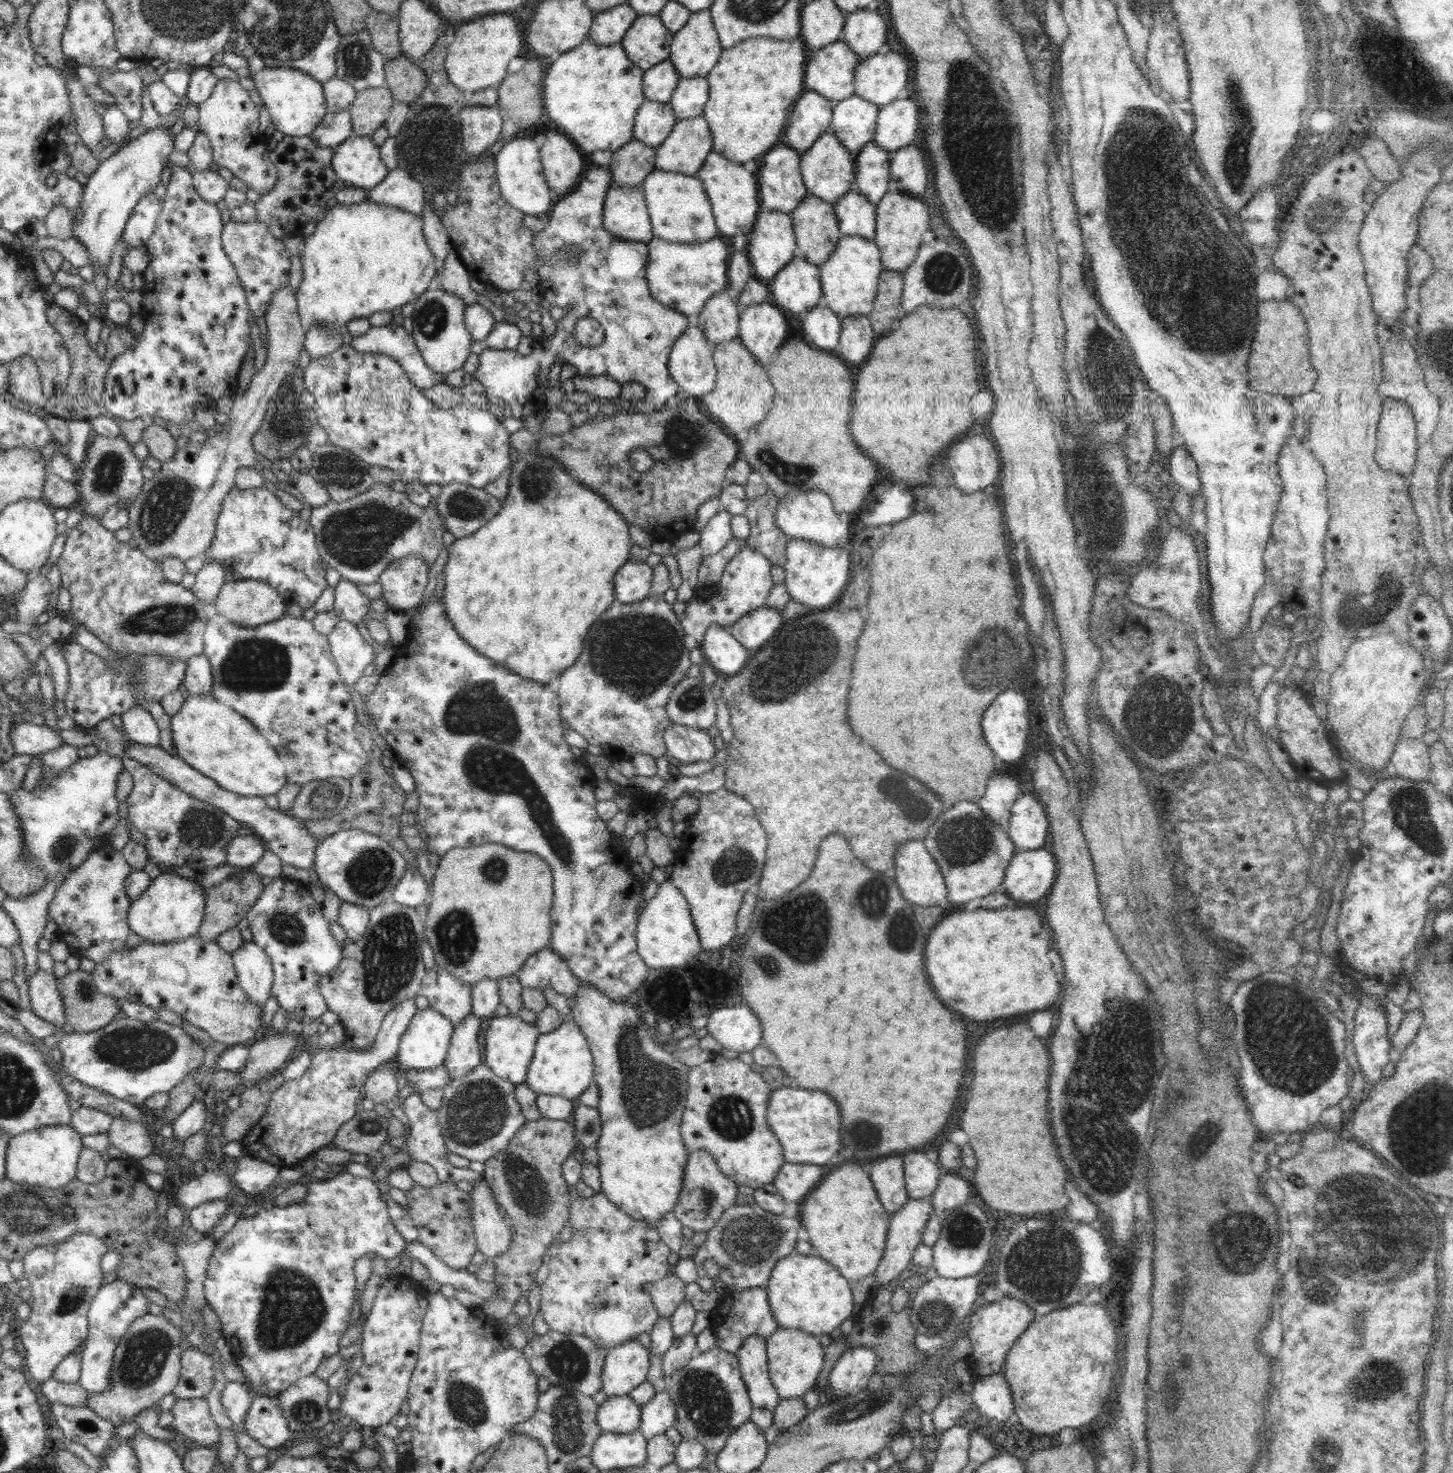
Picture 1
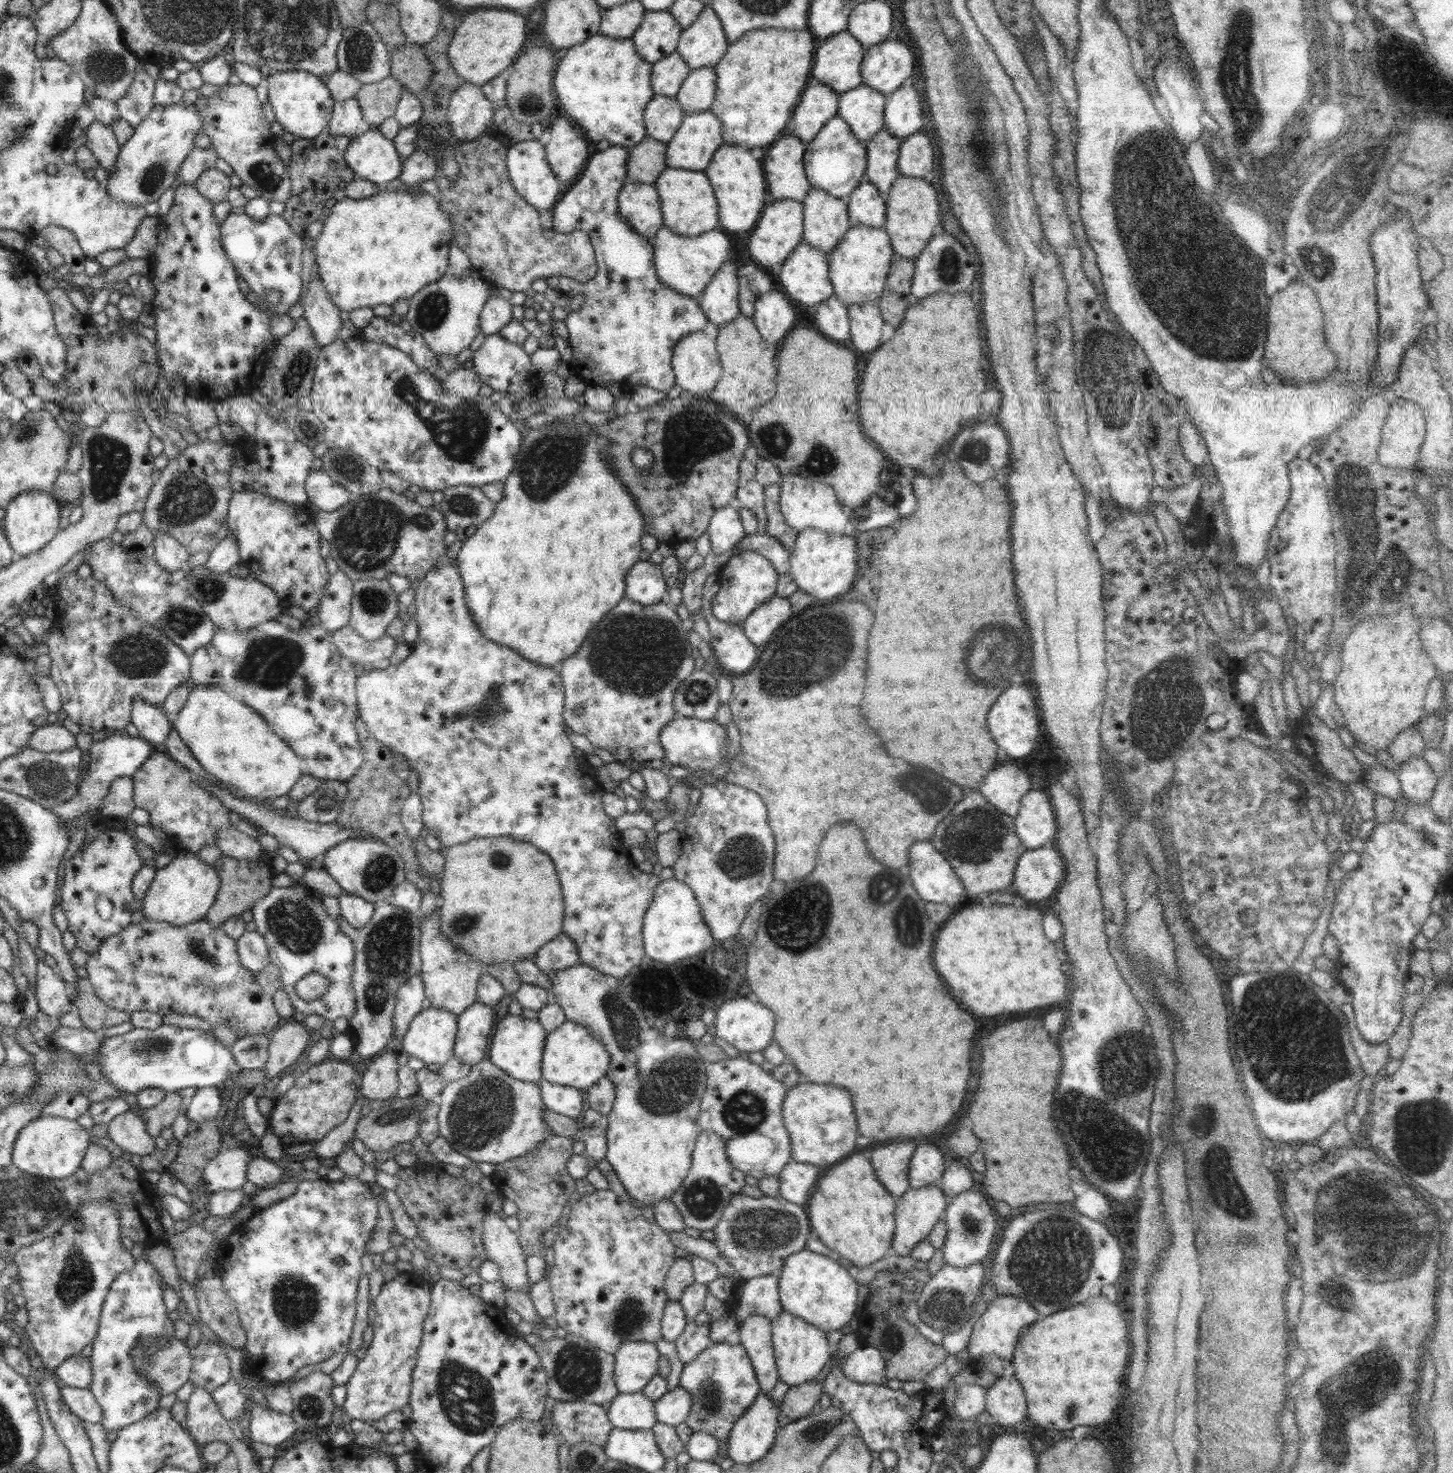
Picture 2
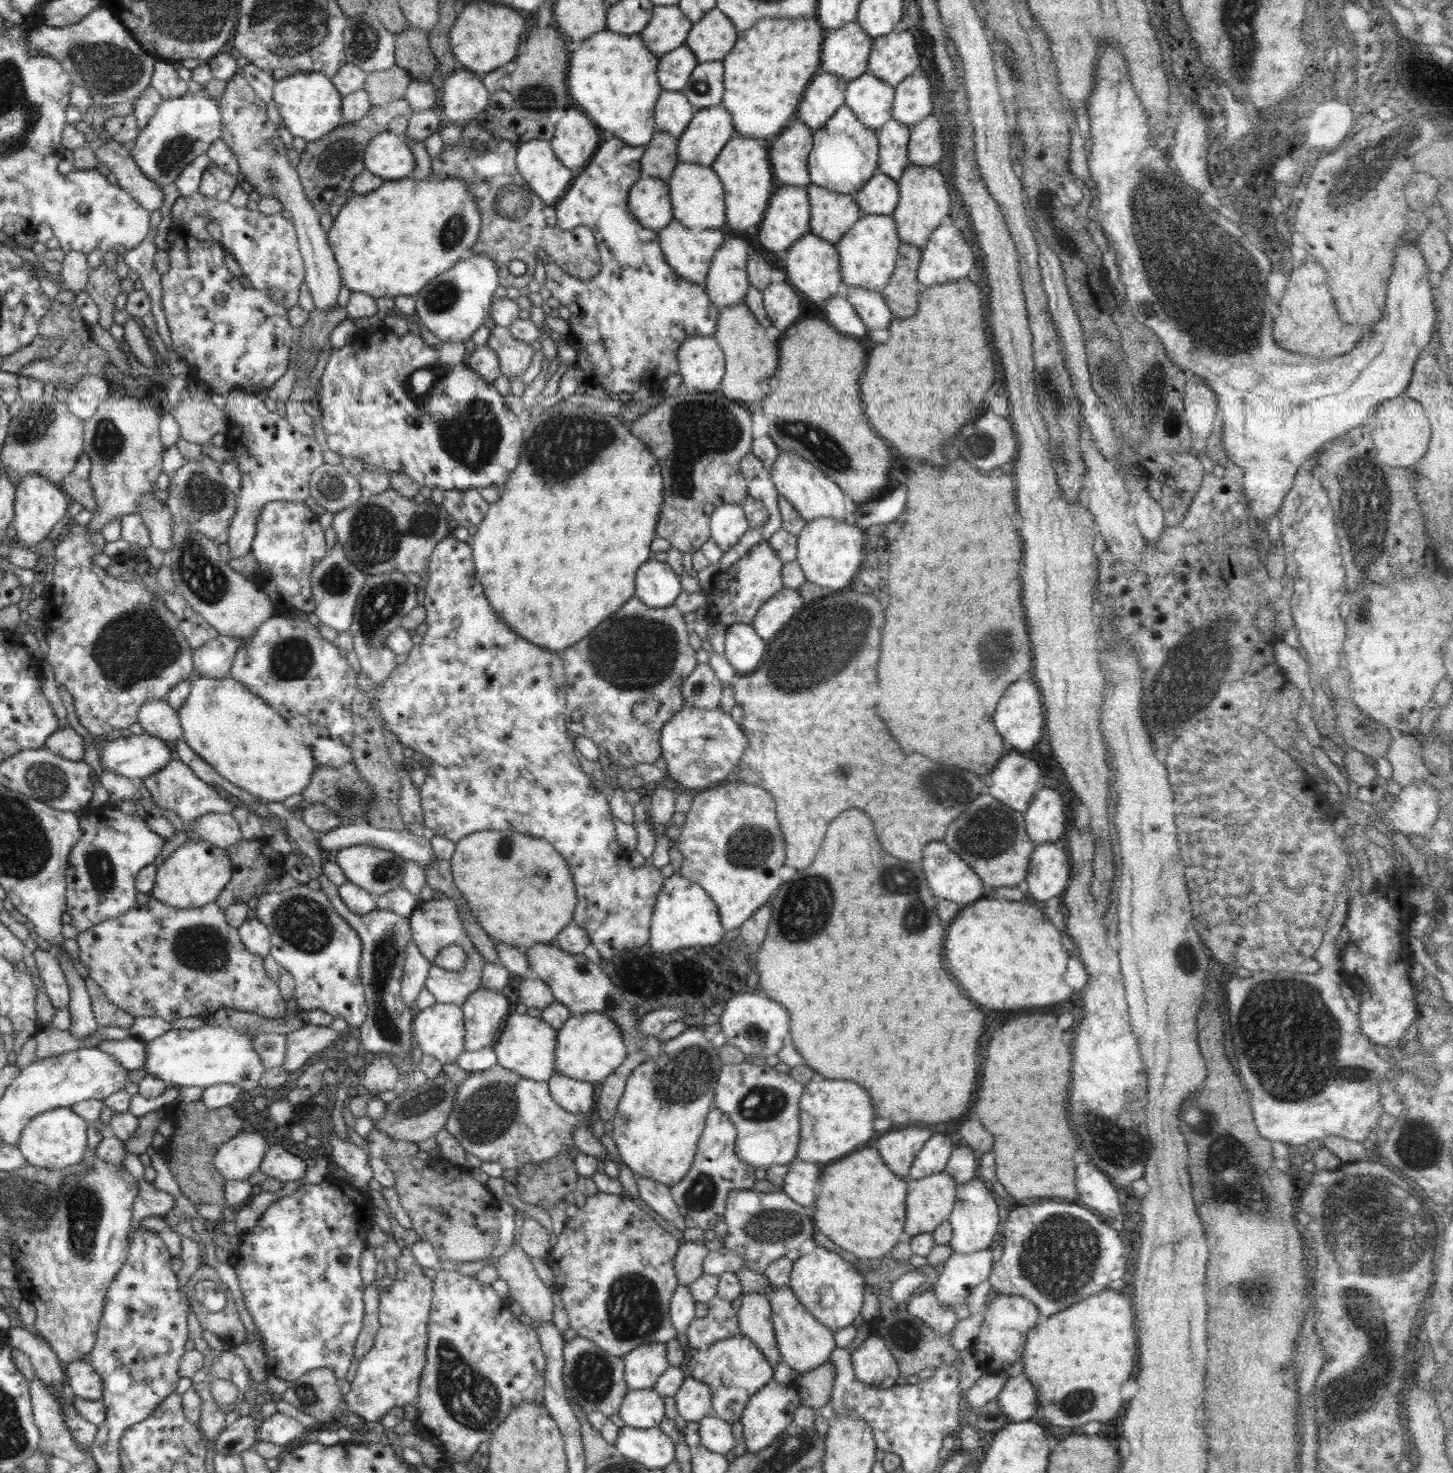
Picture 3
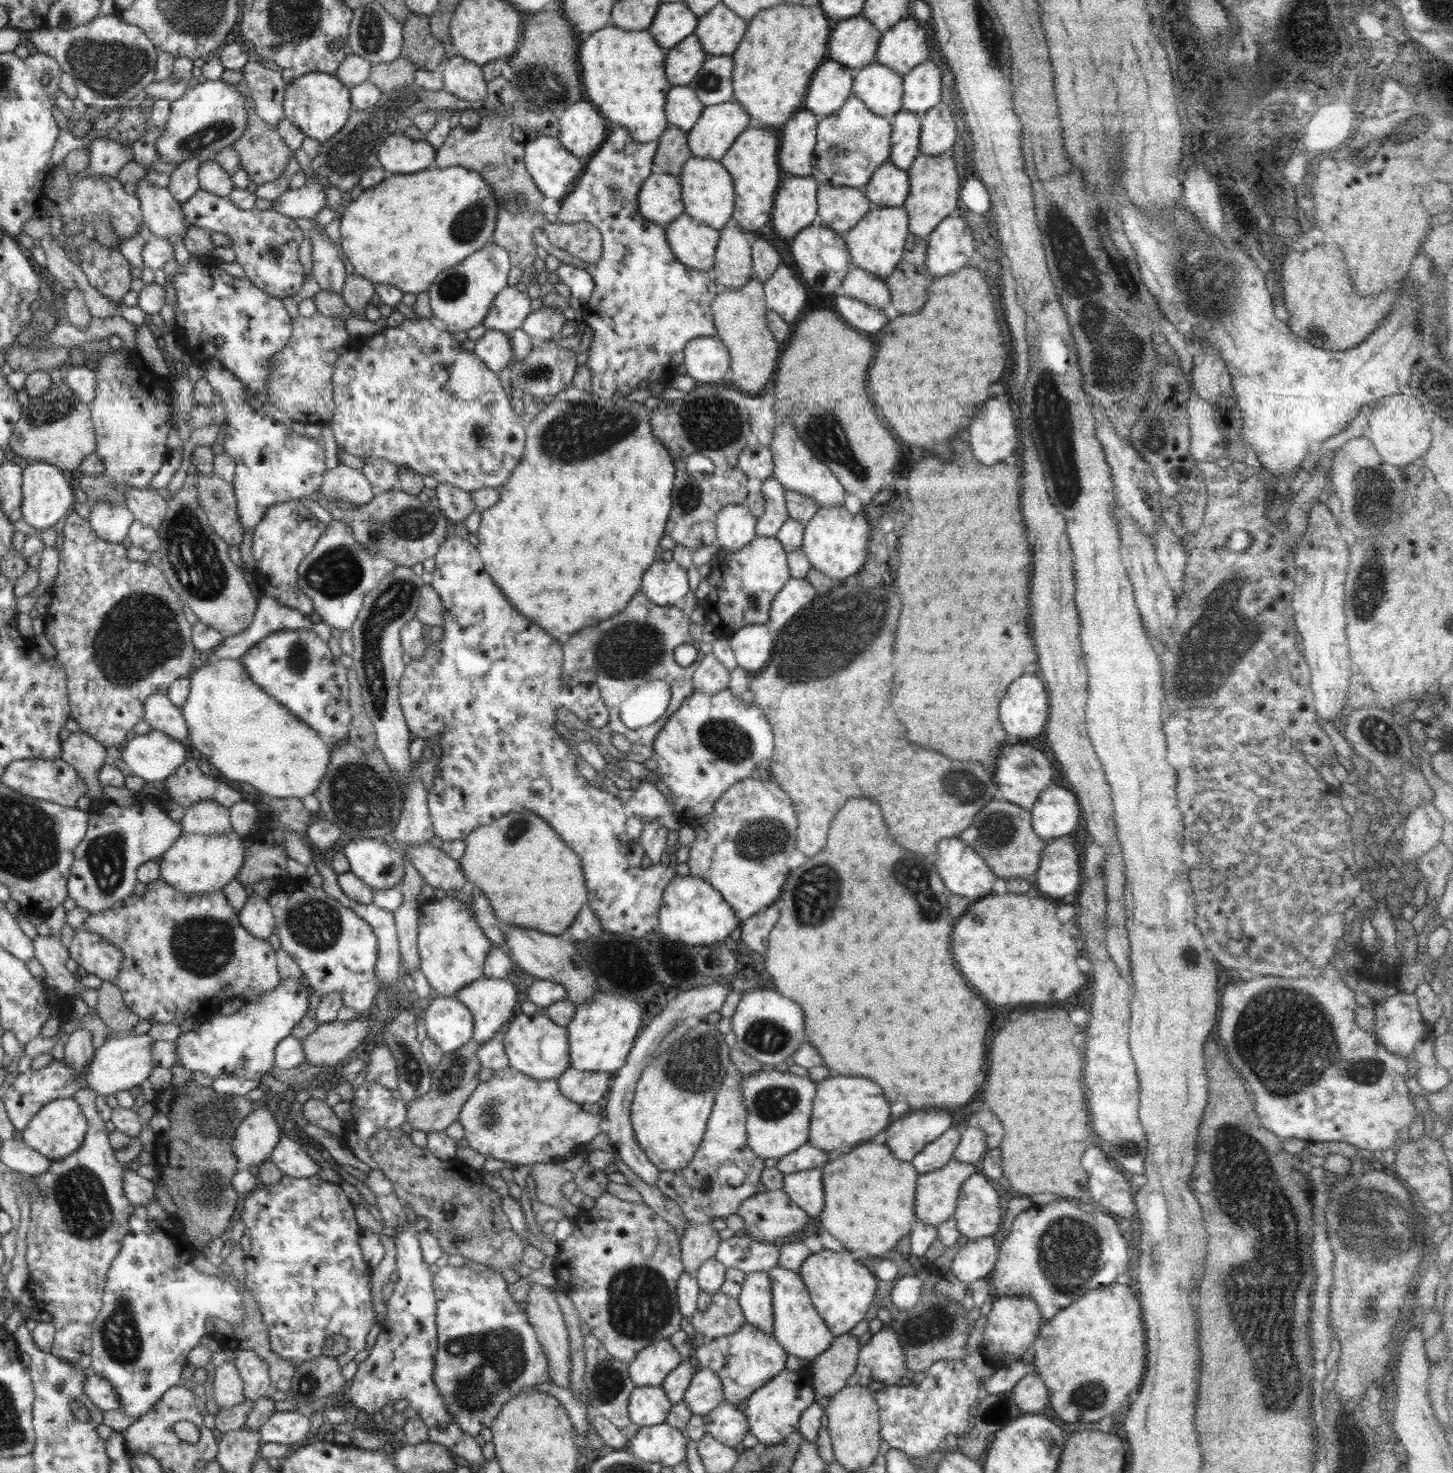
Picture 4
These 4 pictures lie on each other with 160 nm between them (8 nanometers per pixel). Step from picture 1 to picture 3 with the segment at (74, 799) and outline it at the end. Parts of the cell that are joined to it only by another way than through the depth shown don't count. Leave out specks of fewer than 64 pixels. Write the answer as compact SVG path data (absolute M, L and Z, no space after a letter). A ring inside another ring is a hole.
M145 732L140 735L132 733L127 738L122 737L121 734L112 736L105 741L104 749L99 753L99 757L103 770L115 772L133 781L142 781L144 777L152 776L163 769L174 755L166 741Z

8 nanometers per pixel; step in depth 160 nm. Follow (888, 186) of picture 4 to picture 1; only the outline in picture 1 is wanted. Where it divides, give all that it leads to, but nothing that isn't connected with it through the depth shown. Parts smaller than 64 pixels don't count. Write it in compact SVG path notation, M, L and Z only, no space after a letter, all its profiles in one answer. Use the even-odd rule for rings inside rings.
M850 190L833 207L843 236L861 236L868 240L875 238L877 205L872 204L863 194Z

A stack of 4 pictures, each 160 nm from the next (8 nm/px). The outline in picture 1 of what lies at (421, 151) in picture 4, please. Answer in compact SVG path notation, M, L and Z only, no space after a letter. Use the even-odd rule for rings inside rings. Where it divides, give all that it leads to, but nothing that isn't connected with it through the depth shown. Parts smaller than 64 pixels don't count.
M352 135L334 148L331 165L336 176L346 185L371 189L380 184L389 172L380 151L370 136Z

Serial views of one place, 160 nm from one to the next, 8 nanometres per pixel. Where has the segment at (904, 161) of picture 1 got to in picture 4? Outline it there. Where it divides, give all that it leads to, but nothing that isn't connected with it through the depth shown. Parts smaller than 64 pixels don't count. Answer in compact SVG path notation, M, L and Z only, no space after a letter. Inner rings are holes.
M940 101L927 110L921 119L922 130L919 136L919 152L938 156L952 150L958 131L952 111Z

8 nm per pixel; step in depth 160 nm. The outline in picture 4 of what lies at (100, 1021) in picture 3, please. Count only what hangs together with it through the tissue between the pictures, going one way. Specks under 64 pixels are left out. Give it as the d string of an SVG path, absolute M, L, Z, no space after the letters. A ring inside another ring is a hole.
M102 981L97 991L98 1004L95 1009L102 1022L119 1035L132 1032L140 1018L124 1005L120 989L112 982Z

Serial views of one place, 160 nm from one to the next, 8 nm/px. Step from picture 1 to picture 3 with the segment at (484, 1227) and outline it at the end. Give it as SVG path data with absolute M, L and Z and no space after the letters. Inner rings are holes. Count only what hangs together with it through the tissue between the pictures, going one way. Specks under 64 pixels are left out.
M514 1242L511 1249L504 1255L490 1261L496 1268L499 1278L507 1282L510 1297L520 1304L526 1321L529 1321L530 1324L538 1324L541 1329L548 1323L553 1324L551 1322L554 1310L553 1293L543 1283L543 1280L540 1280L531 1263L531 1257Z

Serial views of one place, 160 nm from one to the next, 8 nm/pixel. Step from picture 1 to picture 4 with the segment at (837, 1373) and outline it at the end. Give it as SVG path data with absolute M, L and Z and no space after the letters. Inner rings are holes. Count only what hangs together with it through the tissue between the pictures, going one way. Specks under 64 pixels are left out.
M876 1326L868 1344L861 1346L850 1384L859 1382L879 1391L906 1382L911 1373L905 1360L897 1332L889 1326Z

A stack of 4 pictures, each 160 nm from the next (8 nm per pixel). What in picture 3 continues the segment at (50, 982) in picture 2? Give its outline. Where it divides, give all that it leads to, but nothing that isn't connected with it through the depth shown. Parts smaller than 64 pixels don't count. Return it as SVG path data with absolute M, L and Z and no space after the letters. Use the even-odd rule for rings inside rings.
M37 948L33 954L36 959L35 968L39 972L39 979L44 981L45 994L49 997L57 1011L69 1006L70 988L64 977L64 970L60 968L54 953Z

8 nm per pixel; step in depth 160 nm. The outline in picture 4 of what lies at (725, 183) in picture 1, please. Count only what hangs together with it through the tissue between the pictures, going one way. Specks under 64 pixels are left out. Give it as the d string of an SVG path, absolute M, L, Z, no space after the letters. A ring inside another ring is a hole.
M751 125L736 137L734 144L719 160L733 178L735 201L732 221L750 235L771 222L774 199L783 177L777 157L779 146L779 130Z

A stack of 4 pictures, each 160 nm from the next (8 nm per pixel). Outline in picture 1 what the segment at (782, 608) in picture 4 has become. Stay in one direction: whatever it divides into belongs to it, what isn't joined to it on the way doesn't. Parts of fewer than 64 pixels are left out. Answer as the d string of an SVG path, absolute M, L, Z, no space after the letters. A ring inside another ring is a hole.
M764 606L742 616L725 629L726 632L732 633L744 648L756 650L769 642L784 622L782 610Z

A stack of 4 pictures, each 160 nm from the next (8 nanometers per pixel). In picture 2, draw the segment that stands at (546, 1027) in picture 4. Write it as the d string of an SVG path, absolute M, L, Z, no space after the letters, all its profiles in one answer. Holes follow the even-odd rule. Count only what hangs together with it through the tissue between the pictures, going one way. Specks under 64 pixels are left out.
M522 1015L506 1016L498 1022L496 1032L492 1036L492 1044L488 1052L489 1061L514 1079L538 1083L543 1078L541 1066L547 1034L547 1030L544 1030L538 1020L528 1020Z

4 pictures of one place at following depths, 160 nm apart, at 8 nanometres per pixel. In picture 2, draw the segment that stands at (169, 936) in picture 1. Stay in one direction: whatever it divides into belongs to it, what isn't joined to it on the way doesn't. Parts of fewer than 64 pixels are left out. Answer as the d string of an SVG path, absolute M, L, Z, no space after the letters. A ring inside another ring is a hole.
M179 850L168 865L156 869L155 877L141 900L143 916L176 926L202 920L216 900L220 883L214 865L202 863L196 852Z

